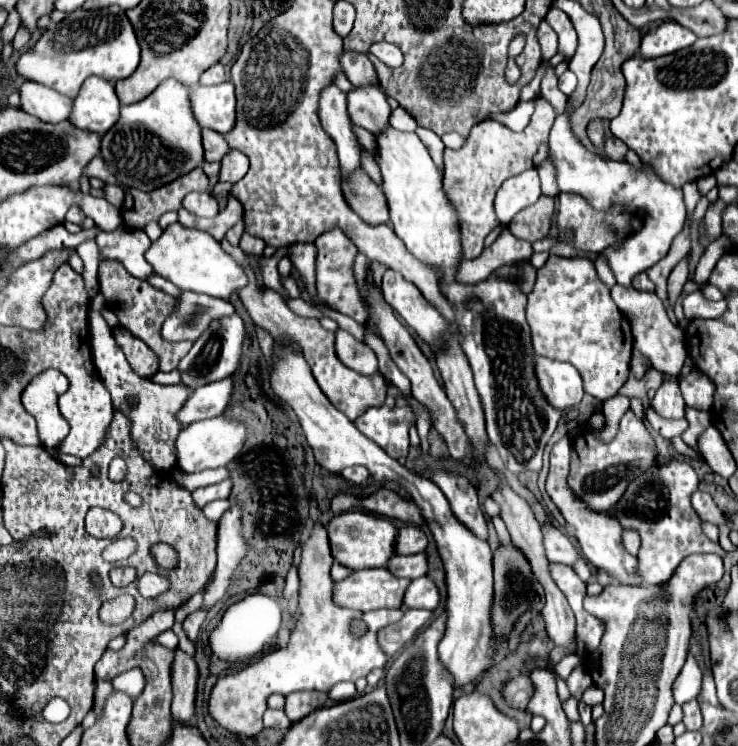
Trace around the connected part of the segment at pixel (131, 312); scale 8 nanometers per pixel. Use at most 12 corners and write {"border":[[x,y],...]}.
{"border":[[107,260],[99,290],[121,326],[159,356],[161,372],[175,370],[193,346],[169,344],[161,324],[177,298],[133,280]]}

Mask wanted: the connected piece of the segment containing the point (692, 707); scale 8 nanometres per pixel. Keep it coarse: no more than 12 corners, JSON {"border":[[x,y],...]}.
{"border":[[697,700],[683,704],[683,724],[699,730],[701,718]]}

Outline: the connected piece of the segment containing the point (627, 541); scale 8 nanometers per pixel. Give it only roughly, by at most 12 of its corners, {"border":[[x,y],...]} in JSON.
{"border":[[623,532],[627,552],[637,556],[637,532]]}

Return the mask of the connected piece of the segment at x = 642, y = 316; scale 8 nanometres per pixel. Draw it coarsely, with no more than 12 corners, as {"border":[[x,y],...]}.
{"border":[[615,284],[613,300],[633,316],[635,346],[679,376],[685,334],[655,292]]}

